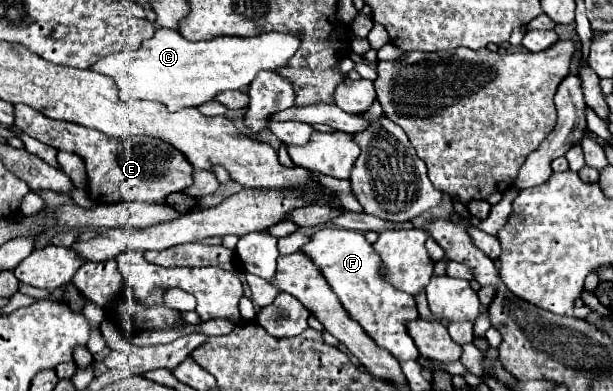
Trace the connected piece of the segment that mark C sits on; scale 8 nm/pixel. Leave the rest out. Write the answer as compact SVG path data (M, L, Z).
M159 27L151 39L147 39L137 51L121 51L107 55L99 59L91 69L99 71L103 75L109 75L115 79L119 87L121 99L151 99L161 101L167 105L169 111L179 111L185 107L199 107L205 101L211 101L217 93L223 93L227 89L243 89L247 87L253 77L267 69L267 71L281 71L287 67L289 59L295 55L295 51L301 45L301 31L297 33L261 33L255 37L217 37L209 41L187 41L181 33Z

